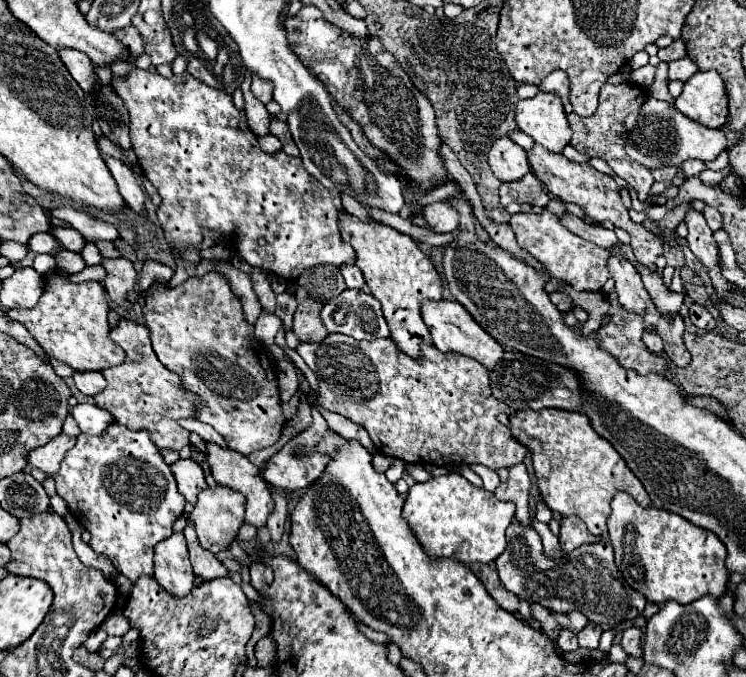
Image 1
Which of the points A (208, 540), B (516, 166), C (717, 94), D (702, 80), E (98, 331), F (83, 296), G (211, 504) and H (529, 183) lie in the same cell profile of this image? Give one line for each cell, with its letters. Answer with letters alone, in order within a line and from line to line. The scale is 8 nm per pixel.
A G
B
C D
E F
H

